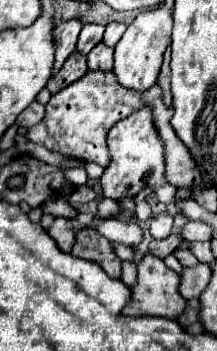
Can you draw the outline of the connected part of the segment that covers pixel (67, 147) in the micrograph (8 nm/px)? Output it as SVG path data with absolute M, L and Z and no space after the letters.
M103 71L87 73L79 83L73 83L71 87L65 87L57 95L51 97L51 101L45 105L45 117L41 123L27 129L25 137L37 145L47 147L49 151L59 151L65 157L79 159L79 161L93 161L97 165L109 165L109 149L107 149L107 133L109 127L113 127L119 119L131 115L133 111L151 105L155 123L159 129L161 139L165 141L167 151L167 181L175 187L187 187L187 183L195 183L195 175L199 175L197 163L191 157L191 151L183 145L183 141L175 135L169 119L173 115L171 109L163 105L161 99L161 87L151 87L151 91L137 93L137 91L125 91L125 87L119 87L115 83L115 75L109 71L103 75Z

